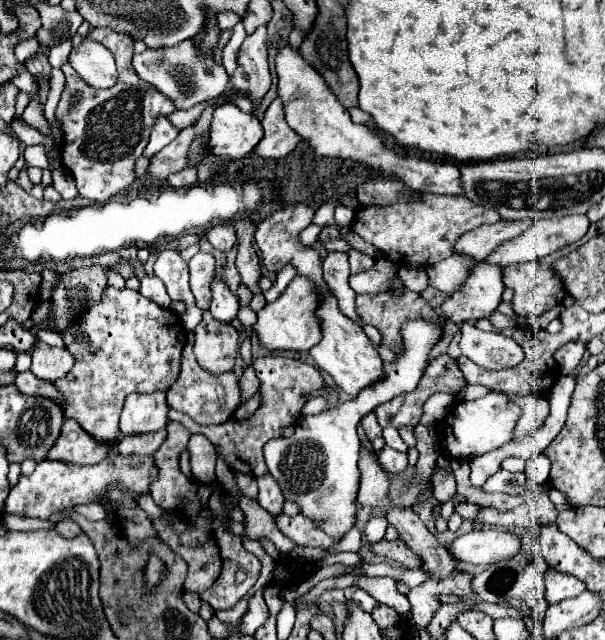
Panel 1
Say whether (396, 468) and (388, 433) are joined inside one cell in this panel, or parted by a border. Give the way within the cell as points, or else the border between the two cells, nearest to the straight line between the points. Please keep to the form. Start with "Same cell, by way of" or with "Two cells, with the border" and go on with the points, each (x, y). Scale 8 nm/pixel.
Two cells, with the border (386, 445), (390, 446), (391, 448), (394, 448), (395, 450), (398, 450), (399, 452), (407, 453)

